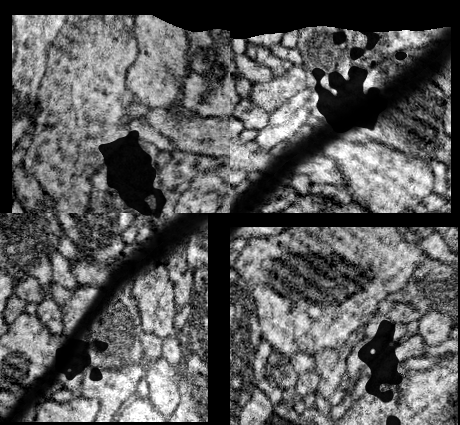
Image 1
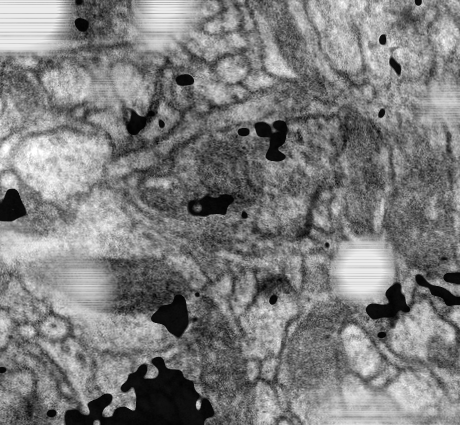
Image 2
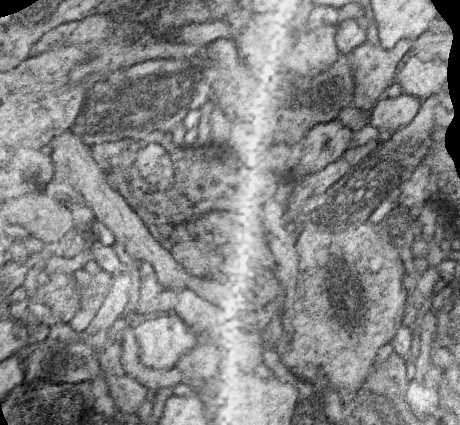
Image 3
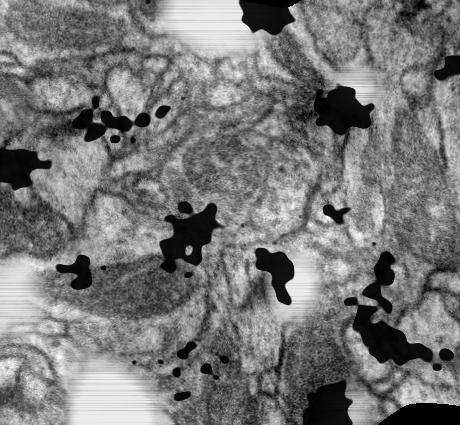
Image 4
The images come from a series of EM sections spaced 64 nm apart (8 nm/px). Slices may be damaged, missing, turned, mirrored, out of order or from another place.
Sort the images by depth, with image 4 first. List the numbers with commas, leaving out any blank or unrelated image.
4, 2, 1, 3

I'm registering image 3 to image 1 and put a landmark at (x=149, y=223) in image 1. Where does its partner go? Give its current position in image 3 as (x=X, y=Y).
(x=182, y=143)

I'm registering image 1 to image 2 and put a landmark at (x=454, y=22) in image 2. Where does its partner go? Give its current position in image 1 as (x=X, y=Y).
(x=21, y=50)

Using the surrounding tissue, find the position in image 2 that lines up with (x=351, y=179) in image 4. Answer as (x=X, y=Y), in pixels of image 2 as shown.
(x=351, y=183)

